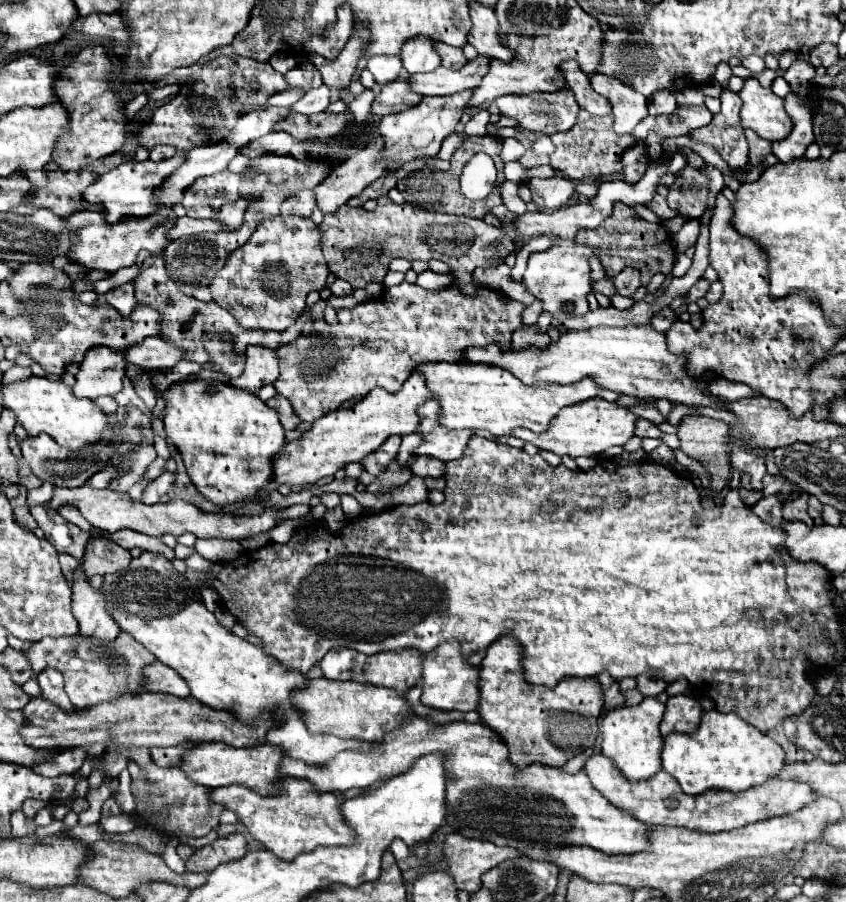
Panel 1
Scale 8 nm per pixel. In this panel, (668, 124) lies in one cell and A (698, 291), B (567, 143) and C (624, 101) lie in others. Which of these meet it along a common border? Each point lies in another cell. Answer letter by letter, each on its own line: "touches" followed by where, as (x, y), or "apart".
A: apart
B: touches (635, 137)
C: touches (638, 123)

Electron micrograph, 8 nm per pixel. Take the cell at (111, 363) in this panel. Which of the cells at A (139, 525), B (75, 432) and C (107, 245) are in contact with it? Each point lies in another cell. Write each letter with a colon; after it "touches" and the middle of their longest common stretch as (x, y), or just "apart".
A: apart
B: touches (81, 397)
C: apart

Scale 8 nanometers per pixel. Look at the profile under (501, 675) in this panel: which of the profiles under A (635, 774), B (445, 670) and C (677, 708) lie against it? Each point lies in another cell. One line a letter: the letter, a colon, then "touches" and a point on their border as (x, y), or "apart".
A: touches (598, 724)
B: touches (478, 688)
C: apart

